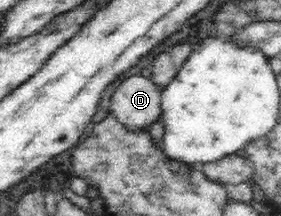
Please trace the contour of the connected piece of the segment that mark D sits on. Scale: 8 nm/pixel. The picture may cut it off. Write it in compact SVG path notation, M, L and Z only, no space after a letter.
M130 76L112 92L112 114L128 129L144 129L162 115L161 90L144 76Z

